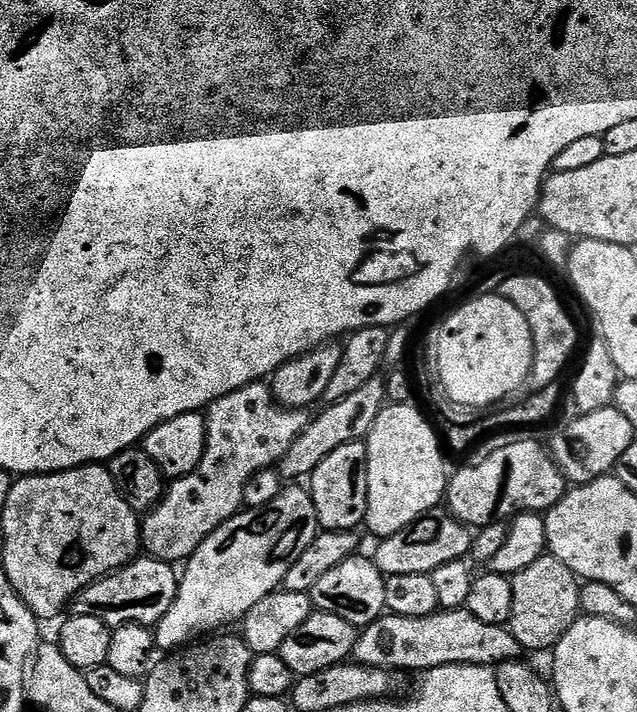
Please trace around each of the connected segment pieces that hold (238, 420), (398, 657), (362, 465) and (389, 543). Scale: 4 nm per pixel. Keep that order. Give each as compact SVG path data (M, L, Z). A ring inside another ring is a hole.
M257 382L226 394L211 404L206 412L206 450L202 462L190 474L175 481L176 492L165 491L160 503L147 513L142 520L142 548L151 559L165 560L176 566L188 561L202 546L202 542L218 526L231 520L244 508L246 482L267 468L276 468L287 452L295 445L299 436L310 423L309 413L304 410L285 410L276 403L271 387L267 383Z
M463 607L453 612L437 610L433 616L426 618L406 618L405 616L385 614L357 635L354 660L363 668L385 670L401 668L404 672L420 674L429 668L441 668L451 664L499 666L506 663L507 660L519 660L521 656L522 649L511 630L502 624L478 622L478 618L474 618L474 614L470 614L467 607Z
M367 443L338 446L334 454L318 462L318 470L314 470L310 477L310 491L314 510L318 514L318 522L323 531L351 532L359 529L364 524L368 505Z
M437 510L428 513L411 528L383 537L377 543L380 545L376 548L374 559L385 578L398 574L431 575L438 566L465 559L471 553L472 537L473 533L465 525L458 523L445 511Z

